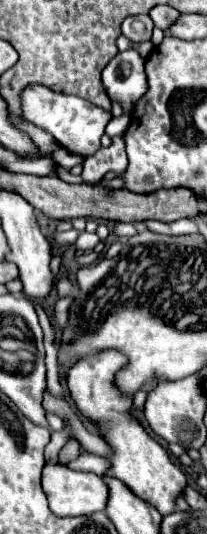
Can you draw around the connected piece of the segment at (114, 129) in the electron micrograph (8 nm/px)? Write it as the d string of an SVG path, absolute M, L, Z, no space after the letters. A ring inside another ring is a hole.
M122 115L122 117L118 117L118 119L110 119L110 123L106 125L106 135L124 135L124 131L126 131L126 127L128 127L128 123L130 123L130 117L128 115Z

